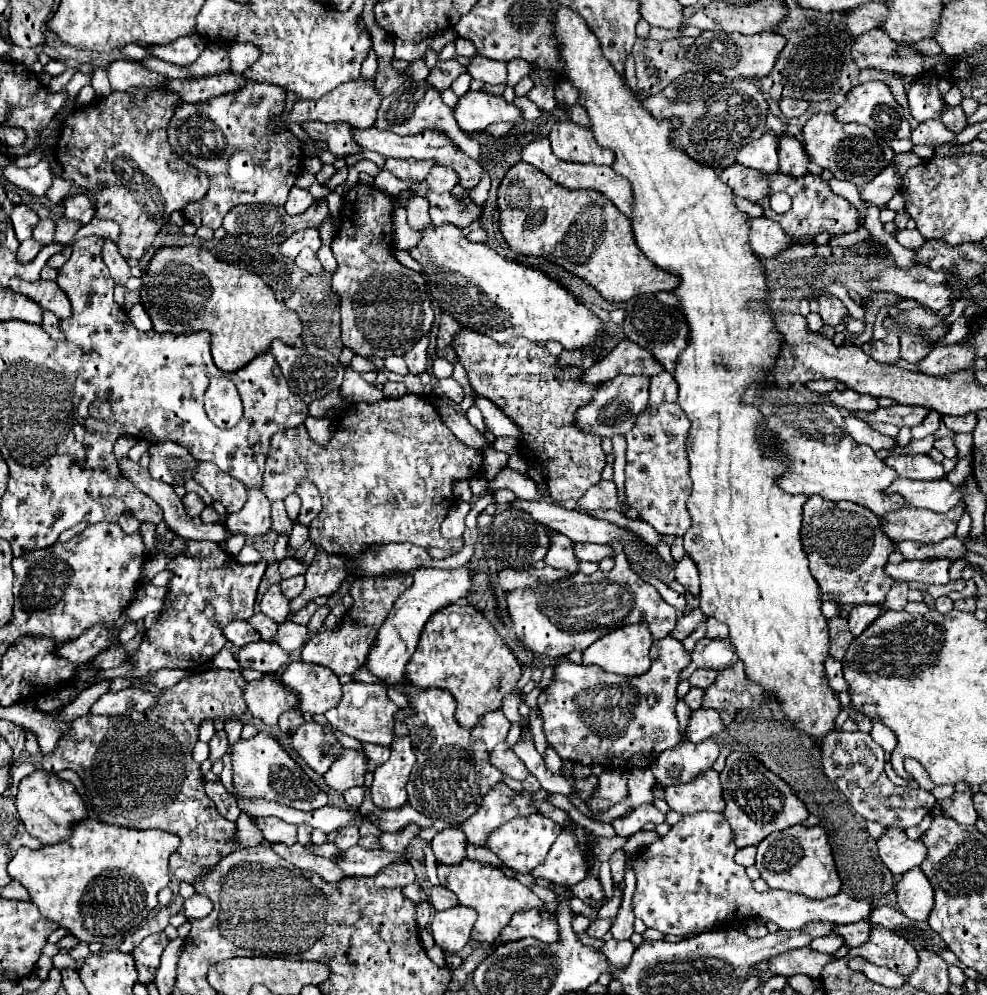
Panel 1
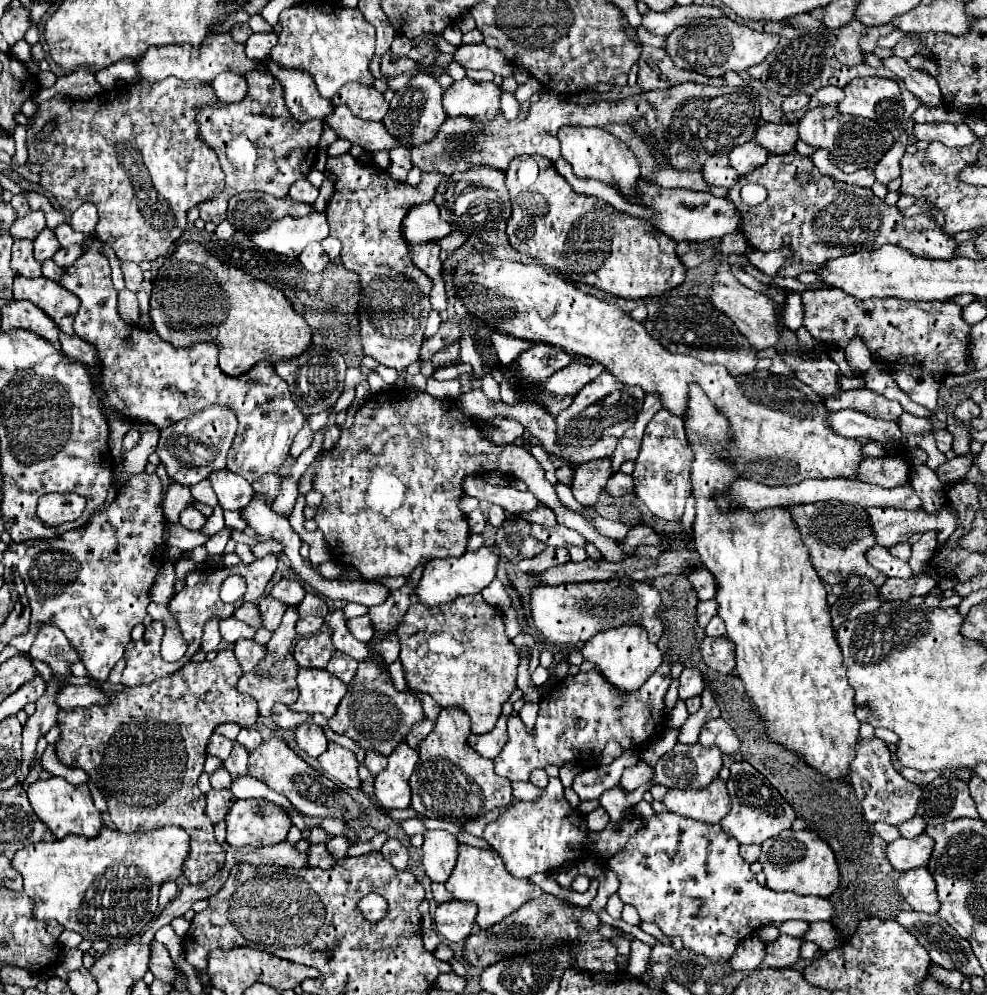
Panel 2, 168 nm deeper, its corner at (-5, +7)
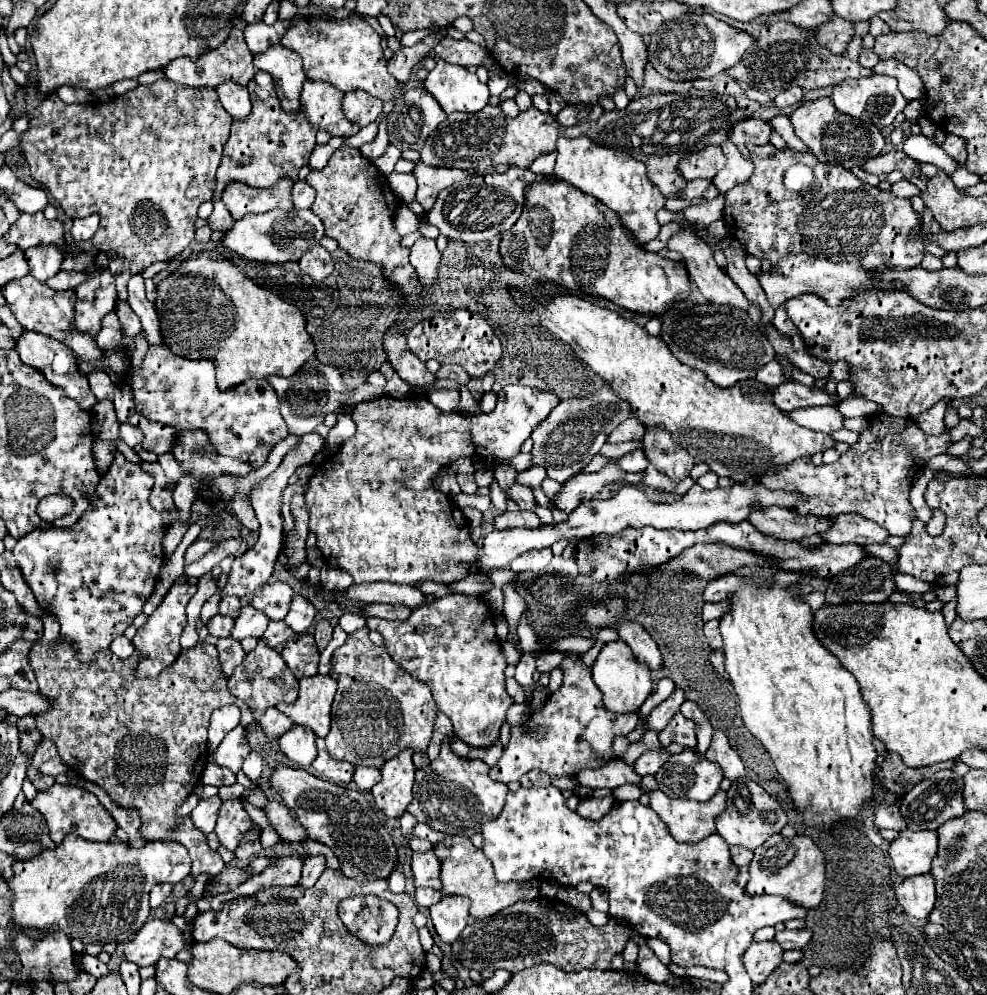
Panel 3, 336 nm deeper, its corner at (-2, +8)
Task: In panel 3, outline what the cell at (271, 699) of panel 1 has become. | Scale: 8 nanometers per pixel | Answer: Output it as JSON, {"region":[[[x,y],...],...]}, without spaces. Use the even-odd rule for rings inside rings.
{"region":[[[261,638],[257,642],[255,650],[245,656],[243,664],[239,668],[235,668],[233,676],[229,678],[229,692],[233,696],[239,696],[241,700],[245,700],[249,704],[249,708],[253,710],[255,720],[259,720],[261,714],[267,708],[277,706],[279,702],[295,702],[297,700],[297,690],[299,690],[297,678],[287,668],[287,664],[279,656],[279,652],[265,642],[265,638]]]}

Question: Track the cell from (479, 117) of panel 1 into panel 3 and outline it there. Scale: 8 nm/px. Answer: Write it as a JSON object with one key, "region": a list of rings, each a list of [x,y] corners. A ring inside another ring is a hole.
{"region":[[[443,60],[427,74],[425,90],[435,96],[445,114],[479,112],[489,100],[489,88],[479,82],[475,72],[463,66],[451,66]]]}

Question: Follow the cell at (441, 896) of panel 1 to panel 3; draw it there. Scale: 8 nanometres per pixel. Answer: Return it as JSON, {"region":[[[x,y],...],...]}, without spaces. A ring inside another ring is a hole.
{"region":[[[419,888],[419,890],[415,892],[415,902],[417,902],[421,908],[429,908],[429,906],[437,904],[441,898],[443,898],[441,890],[433,890],[433,888]]]}

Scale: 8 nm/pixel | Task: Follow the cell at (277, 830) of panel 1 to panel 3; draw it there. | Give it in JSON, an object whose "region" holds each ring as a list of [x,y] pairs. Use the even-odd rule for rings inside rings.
{"region":[[[235,798],[235,800],[225,800],[221,804],[219,810],[219,818],[217,818],[217,826],[215,832],[219,836],[219,842],[235,852],[241,844],[241,840],[247,836],[247,832],[255,828],[255,822],[251,820],[251,816],[247,814],[243,800]]]}

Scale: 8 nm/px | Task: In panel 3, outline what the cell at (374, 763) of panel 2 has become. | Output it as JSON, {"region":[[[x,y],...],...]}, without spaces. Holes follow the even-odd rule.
{"region":[[[355,768],[355,776],[353,782],[357,784],[357,788],[361,790],[369,790],[371,786],[375,786],[379,782],[379,768]]]}

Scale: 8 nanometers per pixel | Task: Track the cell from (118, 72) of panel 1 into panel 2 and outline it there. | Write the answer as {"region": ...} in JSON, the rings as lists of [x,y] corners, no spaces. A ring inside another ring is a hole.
{"region":[[[212,33],[210,37],[206,37],[200,49],[190,49],[190,45],[168,45],[162,49],[148,49],[146,57],[142,57],[142,61],[136,61],[136,65],[144,81],[162,81],[172,75],[178,79],[198,79],[210,83],[218,73],[224,71],[246,75],[256,69],[258,61],[248,59],[244,53],[244,43],[234,41],[230,33]]]}

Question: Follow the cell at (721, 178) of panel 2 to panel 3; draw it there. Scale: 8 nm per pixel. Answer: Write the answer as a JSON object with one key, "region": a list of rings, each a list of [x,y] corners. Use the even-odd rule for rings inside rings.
{"region":[[[707,146],[705,150],[691,154],[679,162],[679,172],[685,176],[685,180],[705,178],[713,180],[715,174],[725,166],[725,156],[721,146]]]}

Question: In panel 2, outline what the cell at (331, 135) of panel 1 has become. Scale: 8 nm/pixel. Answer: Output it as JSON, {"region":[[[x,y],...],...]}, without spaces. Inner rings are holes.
{"region":[[[270,57],[264,59],[268,71],[280,81],[284,89],[284,103],[294,119],[310,121],[310,119],[324,119],[330,115],[330,101],[326,101],[316,85],[314,79],[300,69],[284,69],[276,65]]]}

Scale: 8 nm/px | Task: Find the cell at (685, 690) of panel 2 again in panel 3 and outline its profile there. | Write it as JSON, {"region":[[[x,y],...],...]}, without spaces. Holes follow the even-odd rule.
{"region":[[[675,686],[673,694],[671,694],[667,700],[663,700],[657,708],[653,708],[653,712],[649,714],[649,728],[661,732],[661,730],[671,722],[671,718],[679,712],[679,706],[681,706],[683,702],[685,702],[683,690],[681,690],[679,686]]]}

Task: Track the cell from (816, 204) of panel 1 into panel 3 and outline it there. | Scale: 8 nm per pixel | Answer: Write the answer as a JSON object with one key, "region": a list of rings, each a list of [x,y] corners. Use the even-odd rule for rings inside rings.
{"region":[[[765,144],[751,148],[749,154],[755,164],[755,172],[747,182],[727,192],[723,208],[723,222],[727,224],[729,234],[741,242],[747,254],[757,256],[759,260],[767,260],[769,264],[777,264],[779,260],[783,260],[783,256],[791,252],[807,252],[811,256],[823,256],[835,262],[849,262],[853,260],[853,254],[859,254],[865,268],[879,268],[883,264],[889,264],[891,268],[913,268],[923,262],[925,242],[911,236],[911,228],[923,228],[923,218],[919,218],[919,214],[913,210],[911,200],[897,198],[889,190],[865,184],[851,170],[821,164],[819,160],[815,160],[815,156],[811,156],[811,152],[801,154],[791,148],[779,150],[773,144]],[[797,162],[811,166],[815,172],[815,180],[813,188],[795,194],[783,186],[783,174],[789,166]]]}

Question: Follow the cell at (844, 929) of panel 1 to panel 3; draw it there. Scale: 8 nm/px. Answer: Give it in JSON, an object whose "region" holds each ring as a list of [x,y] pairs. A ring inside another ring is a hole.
{"region":[[[801,928],[801,930],[781,930],[775,934],[775,940],[783,946],[783,950],[801,950],[807,946],[811,940],[811,930]]]}

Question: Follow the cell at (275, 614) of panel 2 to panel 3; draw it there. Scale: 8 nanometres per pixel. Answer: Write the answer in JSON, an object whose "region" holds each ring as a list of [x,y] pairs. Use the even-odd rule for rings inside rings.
{"region":[[[247,604],[247,606],[243,606],[239,618],[235,620],[233,638],[235,640],[243,640],[245,636],[261,638],[265,634],[267,626],[269,626],[267,616],[263,616],[263,612],[255,612],[255,608],[251,608],[251,604]]]}

